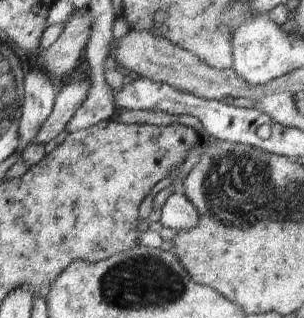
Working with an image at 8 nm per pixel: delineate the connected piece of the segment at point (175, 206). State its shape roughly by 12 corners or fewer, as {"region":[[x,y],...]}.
{"region":[[177,192],[160,215],[163,227],[190,230],[198,225],[194,204]]}

